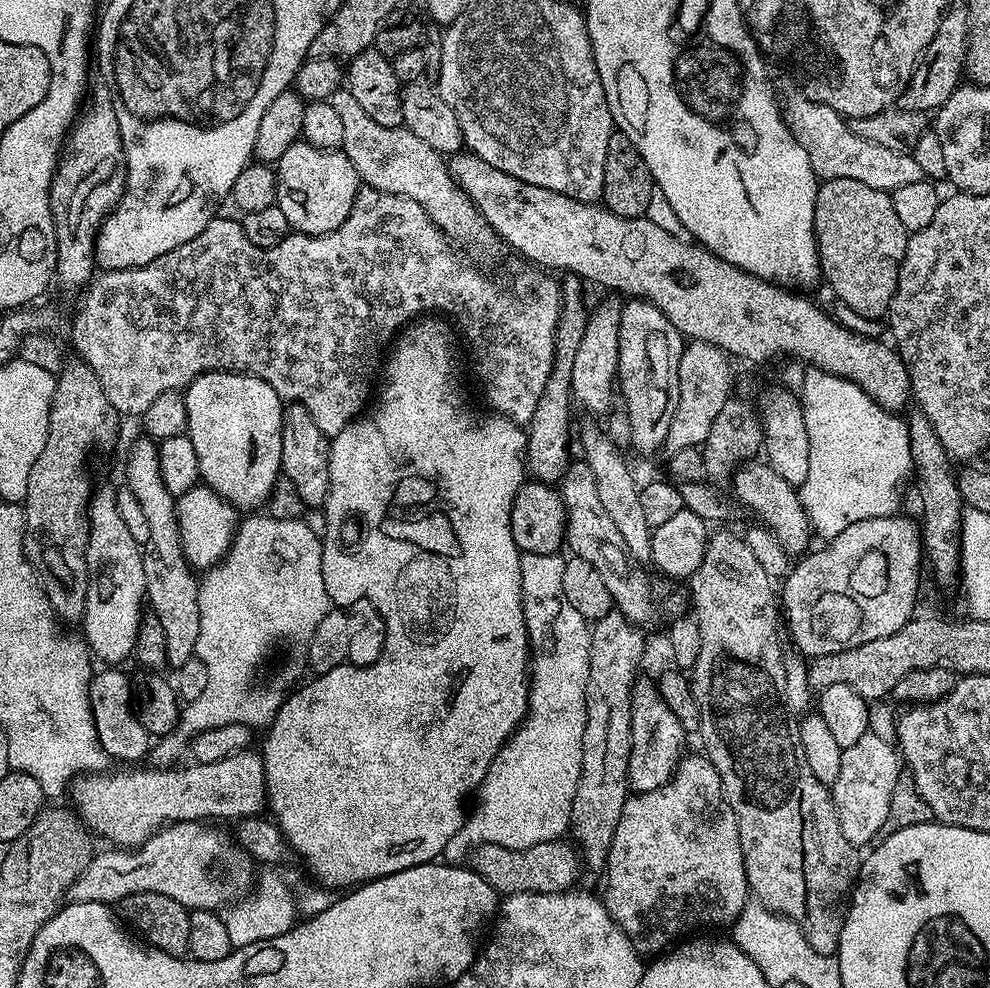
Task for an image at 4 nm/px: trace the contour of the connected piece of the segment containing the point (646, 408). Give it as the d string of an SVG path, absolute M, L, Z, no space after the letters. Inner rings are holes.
M632 298L627 303L620 314L618 388L624 391L624 412L632 431L632 448L644 456L652 456L663 449L678 406L678 362L686 340L658 306L643 298Z

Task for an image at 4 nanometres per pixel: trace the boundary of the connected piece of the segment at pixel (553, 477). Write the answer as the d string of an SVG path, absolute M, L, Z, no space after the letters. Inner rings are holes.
M554 358L553 370L548 375L546 388L535 407L534 418L526 430L525 457L529 475L539 483L559 483L568 471L571 458L568 454L570 444L570 395L574 364L564 364L564 360Z

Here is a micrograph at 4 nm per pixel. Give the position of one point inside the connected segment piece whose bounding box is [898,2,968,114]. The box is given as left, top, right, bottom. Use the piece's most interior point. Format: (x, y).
(939, 73)

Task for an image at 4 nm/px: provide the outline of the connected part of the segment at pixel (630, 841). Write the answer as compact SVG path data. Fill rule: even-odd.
M703 754L685 755L676 767L676 773L672 775L672 779L667 780L658 790L629 795L628 800L622 806L622 814L618 818L618 826L614 830L614 838L608 855L607 876L608 885L605 886L604 892L602 891L604 905L607 906L608 913L614 918L614 922L632 943L634 950L644 958L659 957L661 953L671 949L677 941L684 938L679 938L679 936L684 936L687 932L696 932L699 928L727 929L740 917L742 910L750 903L750 893L742 858L742 842L738 834L738 822L734 818L734 810L730 806L730 802L724 797L724 787L718 778L718 770L709 762L707 756Z

